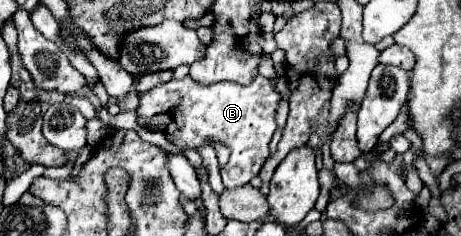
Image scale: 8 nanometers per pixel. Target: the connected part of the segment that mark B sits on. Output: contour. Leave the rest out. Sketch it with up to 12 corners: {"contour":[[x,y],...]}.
{"contour":[[186,75],[140,93],[140,127],[178,149],[230,149],[226,189],[268,159],[282,97]]}

